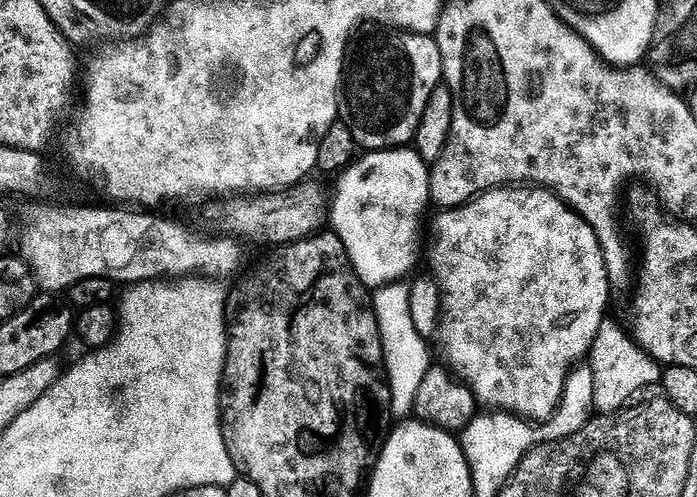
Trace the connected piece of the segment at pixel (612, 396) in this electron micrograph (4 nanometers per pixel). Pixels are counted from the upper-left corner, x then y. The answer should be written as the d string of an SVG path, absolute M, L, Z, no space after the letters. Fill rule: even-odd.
M606 318L599 327L594 346L588 355L588 367L594 390L593 409L600 414L621 411L640 390L654 383L657 385L664 373L660 362L642 351L633 337L629 333L627 335L612 318Z

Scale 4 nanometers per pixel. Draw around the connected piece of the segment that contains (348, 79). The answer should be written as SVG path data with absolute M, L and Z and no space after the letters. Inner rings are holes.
M403 30L391 31L376 32L361 40L353 39L346 52L346 71L342 77L338 116L349 128L357 145L364 150L387 150L411 145L416 139L418 122L422 122L422 114L426 111L426 102L430 102L430 94L434 94L444 78L442 54L432 36L419 36L417 32Z

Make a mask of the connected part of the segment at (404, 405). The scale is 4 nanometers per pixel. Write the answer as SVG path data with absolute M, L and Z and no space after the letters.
M397 282L385 284L375 289L372 296L372 308L376 311L378 330L382 338L384 351L383 371L386 373L386 392L392 395L390 412L396 418L408 418L413 415L418 386L426 376L428 369L433 367L434 360L428 353L429 341L414 328L414 321L410 318L410 288L407 283Z

